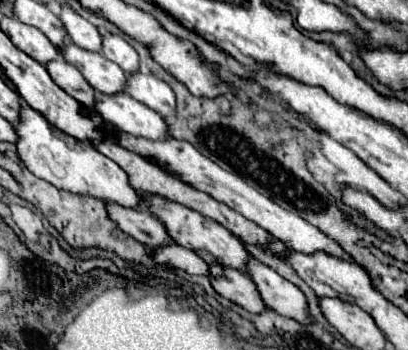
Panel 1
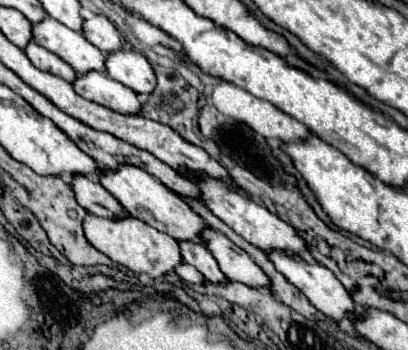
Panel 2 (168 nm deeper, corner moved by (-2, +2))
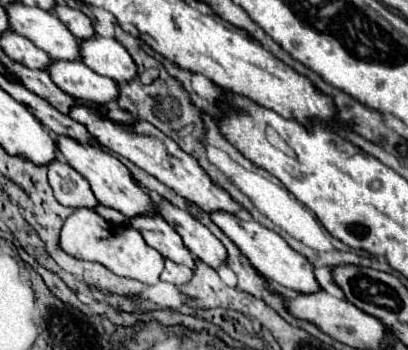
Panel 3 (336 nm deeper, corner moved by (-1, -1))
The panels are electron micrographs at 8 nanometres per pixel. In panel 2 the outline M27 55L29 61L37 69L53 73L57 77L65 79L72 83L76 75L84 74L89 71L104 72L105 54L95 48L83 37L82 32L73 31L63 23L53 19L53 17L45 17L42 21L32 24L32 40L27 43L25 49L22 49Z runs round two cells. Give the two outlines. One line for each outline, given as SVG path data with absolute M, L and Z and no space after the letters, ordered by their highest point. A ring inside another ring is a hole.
M47 16L42 21L32 24L32 41L63 59L65 63L68 63L75 70L76 75L89 71L104 72L105 54L99 51L99 49L96 49L95 45L89 43L83 37L82 32L73 31L73 29L66 27L66 25L53 19L53 17Z
M31 40L30 43L27 43L25 49L22 50L27 55L29 61L31 61L31 64L37 67L37 69L47 71L47 73L53 73L57 77L69 81L69 83L72 83L75 79L75 70L68 63L65 63L63 59L57 57L55 53L47 51L45 47L41 47L41 45L37 45L37 43Z

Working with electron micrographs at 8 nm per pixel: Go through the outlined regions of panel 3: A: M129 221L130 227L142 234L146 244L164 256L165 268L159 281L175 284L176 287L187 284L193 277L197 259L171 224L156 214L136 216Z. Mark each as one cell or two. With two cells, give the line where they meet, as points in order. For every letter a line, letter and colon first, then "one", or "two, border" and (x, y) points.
A: two, border (165, 259), (171, 259), (193, 270)

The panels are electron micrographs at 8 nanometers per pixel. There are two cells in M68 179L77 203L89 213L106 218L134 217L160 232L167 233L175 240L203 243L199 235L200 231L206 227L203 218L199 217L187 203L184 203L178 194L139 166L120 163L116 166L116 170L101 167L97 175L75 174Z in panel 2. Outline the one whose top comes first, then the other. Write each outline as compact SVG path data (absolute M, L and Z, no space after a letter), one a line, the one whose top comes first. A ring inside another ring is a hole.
M120 163L119 166L116 166L116 170L101 167L97 171L97 176L99 184L123 205L123 210L127 212L128 217L143 221L144 224L167 233L175 240L203 243L199 235L200 231L206 227L203 218L199 217L187 203L184 203L178 194L168 189L159 179L147 173L146 170L129 163Z
M75 174L68 179L77 203L87 212L106 218L128 217L127 212L123 210L123 205L99 184L97 175Z

